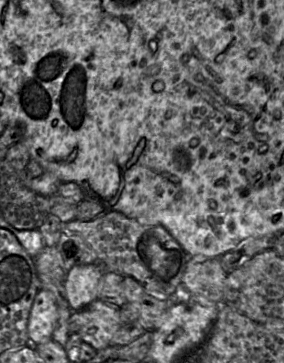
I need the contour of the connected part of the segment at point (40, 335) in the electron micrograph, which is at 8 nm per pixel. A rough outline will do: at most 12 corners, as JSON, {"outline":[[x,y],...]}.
{"outline":[[36,294],[28,320],[29,343],[52,340],[58,319],[54,296]]}

